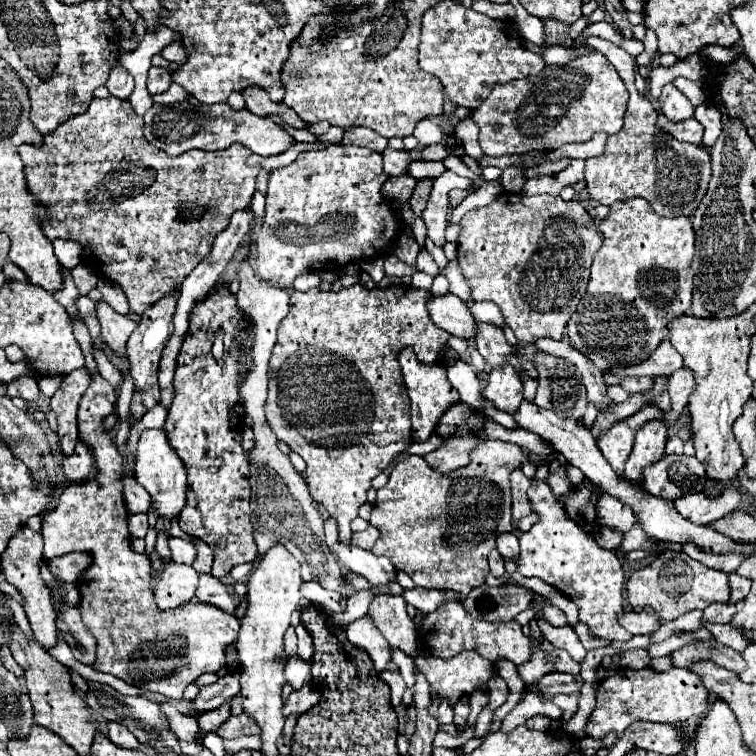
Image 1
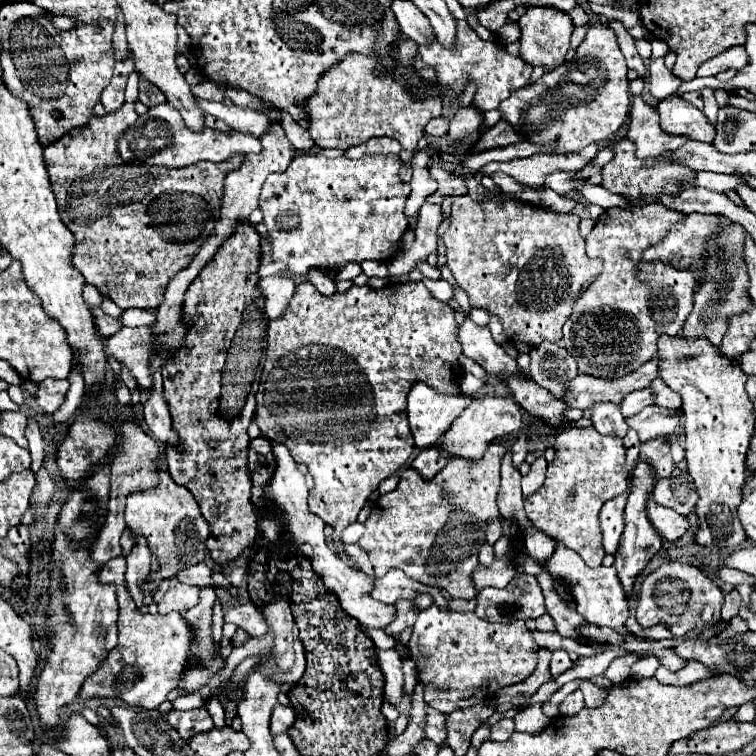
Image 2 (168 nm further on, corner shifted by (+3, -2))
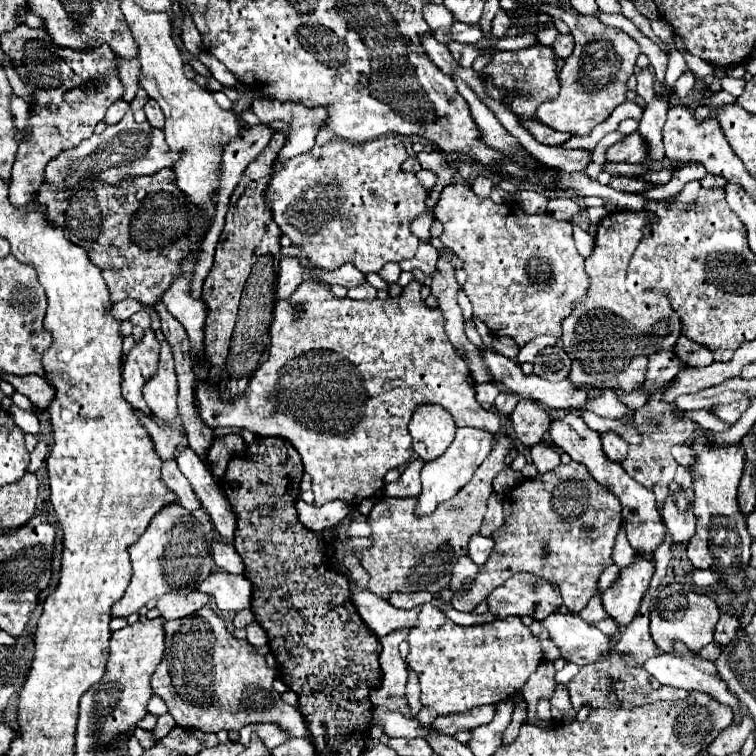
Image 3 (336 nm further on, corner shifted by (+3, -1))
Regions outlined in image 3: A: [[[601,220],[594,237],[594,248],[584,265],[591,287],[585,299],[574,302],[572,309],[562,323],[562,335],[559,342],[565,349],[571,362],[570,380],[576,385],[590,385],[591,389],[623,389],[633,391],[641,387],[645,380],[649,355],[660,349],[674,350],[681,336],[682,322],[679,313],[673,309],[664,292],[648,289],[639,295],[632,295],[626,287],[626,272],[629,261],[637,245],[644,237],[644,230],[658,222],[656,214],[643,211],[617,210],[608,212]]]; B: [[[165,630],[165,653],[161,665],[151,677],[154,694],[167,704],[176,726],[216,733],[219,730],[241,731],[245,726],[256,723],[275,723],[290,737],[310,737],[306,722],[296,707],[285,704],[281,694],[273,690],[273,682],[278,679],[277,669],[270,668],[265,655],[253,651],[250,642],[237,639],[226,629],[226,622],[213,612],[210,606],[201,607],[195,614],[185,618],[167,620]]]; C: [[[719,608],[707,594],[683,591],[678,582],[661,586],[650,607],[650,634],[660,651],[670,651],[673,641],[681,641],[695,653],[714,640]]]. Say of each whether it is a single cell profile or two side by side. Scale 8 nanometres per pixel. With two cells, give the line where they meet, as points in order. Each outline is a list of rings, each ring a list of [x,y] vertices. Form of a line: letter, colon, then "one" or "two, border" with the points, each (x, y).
A: one
B: one
C: one

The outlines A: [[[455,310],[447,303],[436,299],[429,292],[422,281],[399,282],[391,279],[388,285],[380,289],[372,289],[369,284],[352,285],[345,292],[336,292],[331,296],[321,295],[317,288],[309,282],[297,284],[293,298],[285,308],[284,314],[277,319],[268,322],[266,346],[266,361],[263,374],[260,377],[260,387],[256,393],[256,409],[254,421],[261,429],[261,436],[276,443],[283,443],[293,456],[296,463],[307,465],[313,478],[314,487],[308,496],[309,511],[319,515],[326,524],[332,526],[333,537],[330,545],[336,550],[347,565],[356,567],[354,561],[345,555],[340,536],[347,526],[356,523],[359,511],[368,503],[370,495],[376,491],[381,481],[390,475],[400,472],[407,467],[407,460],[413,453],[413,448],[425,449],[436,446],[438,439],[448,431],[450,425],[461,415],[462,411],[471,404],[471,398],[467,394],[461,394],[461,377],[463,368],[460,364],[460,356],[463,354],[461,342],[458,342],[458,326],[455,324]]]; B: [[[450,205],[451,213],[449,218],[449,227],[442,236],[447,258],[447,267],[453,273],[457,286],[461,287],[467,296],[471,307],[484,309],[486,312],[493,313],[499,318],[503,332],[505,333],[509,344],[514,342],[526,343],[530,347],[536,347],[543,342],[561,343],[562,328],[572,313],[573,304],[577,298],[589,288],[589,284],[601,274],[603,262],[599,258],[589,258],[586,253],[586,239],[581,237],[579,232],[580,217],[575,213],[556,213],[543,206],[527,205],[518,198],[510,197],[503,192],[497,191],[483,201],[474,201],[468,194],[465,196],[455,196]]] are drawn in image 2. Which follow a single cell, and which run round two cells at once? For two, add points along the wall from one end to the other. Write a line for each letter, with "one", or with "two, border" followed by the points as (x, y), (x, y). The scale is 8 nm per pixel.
A: two, border (460, 394), (443, 394), (419, 381), (412, 385), (406, 396), (406, 414), (414, 446)
B: one

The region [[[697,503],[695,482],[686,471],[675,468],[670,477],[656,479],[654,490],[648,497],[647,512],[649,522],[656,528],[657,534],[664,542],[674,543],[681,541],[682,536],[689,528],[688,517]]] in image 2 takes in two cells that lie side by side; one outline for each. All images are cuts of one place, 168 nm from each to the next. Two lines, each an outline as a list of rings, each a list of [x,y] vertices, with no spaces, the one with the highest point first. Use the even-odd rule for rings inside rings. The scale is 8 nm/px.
[[[675,468],[670,477],[656,479],[651,492],[654,503],[668,509],[673,509],[686,518],[697,503],[695,482],[686,471]]]
[[[653,496],[648,497],[647,512],[649,522],[656,528],[657,534],[664,542],[681,541],[690,526],[688,518],[679,515],[673,509],[657,505]]]

